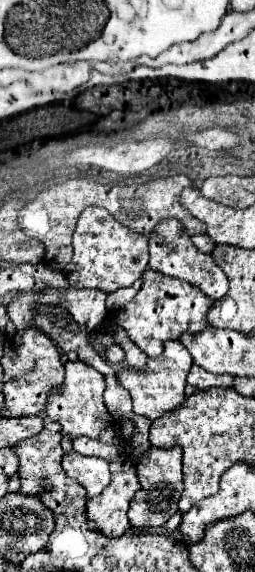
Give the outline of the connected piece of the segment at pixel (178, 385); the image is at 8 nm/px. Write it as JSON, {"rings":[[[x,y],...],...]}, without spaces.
{"rings":[[[174,340],[174,342],[164,344],[162,356],[148,360],[148,364],[146,364],[148,370],[136,372],[136,370],[122,368],[116,376],[118,376],[118,382],[130,392],[132,402],[134,402],[134,412],[148,420],[156,420],[162,414],[184,406],[184,402],[186,402],[184,386],[186,386],[186,376],[190,372],[190,366],[192,366],[190,352],[178,340]]]}

